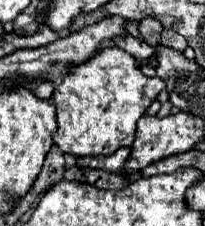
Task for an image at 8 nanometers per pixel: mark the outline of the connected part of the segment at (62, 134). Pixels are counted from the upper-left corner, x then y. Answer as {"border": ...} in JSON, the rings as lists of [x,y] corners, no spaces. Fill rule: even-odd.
{"border":[[[114,46],[96,52],[96,58],[78,66],[70,78],[64,78],[54,88],[52,102],[58,120],[58,130],[52,136],[54,144],[72,156],[108,156],[122,146],[132,146],[138,120],[164,86],[162,78],[144,76],[140,66],[122,48]]]}

